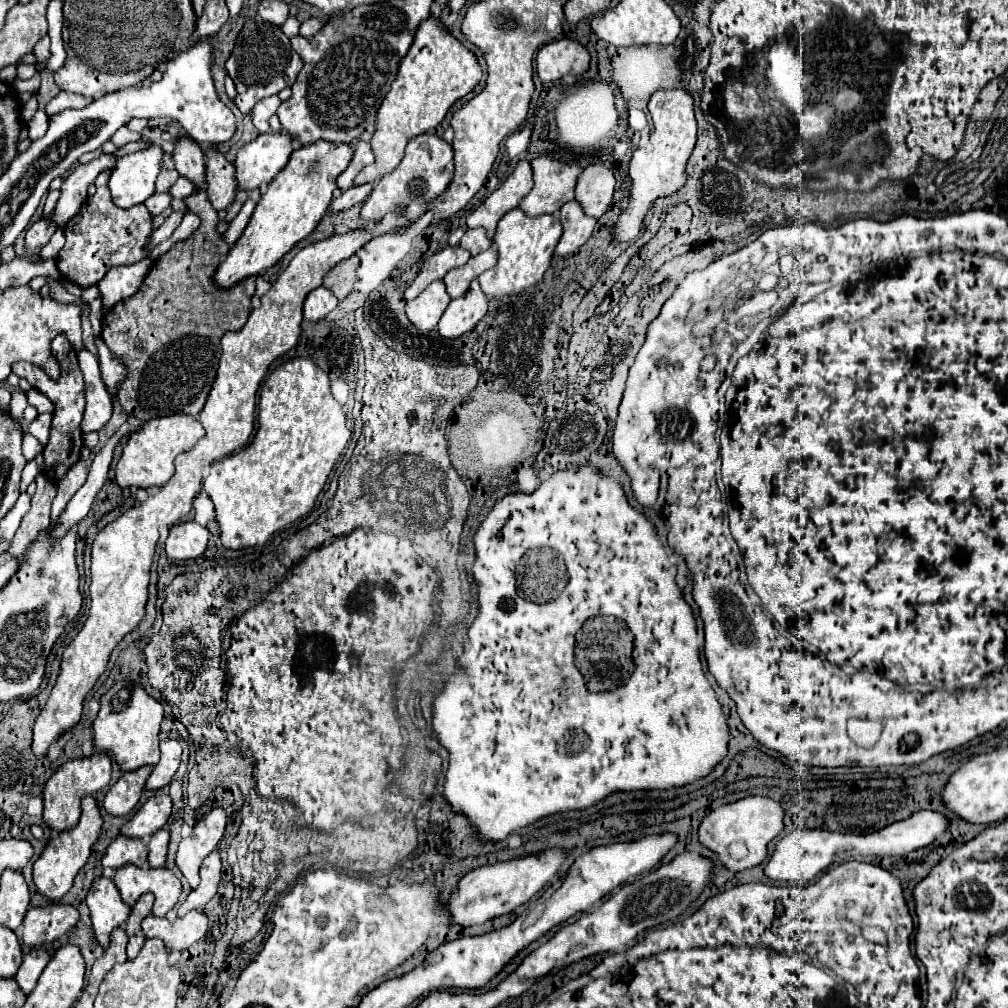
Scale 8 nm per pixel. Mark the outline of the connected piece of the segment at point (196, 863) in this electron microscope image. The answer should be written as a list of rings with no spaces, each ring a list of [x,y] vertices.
[[[216,807],[194,825],[190,837],[180,841],[176,851],[176,865],[192,889],[200,883],[198,877],[200,865],[204,857],[218,847],[224,835],[224,827],[226,827],[226,811]]]

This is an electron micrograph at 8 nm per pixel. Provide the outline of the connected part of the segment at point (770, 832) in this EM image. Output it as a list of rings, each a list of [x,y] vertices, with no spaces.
[[[750,795],[736,803],[722,805],[708,813],[698,827],[698,841],[718,855],[718,861],[730,871],[744,871],[760,865],[766,859],[766,845],[782,831],[784,827],[784,809],[780,803]]]

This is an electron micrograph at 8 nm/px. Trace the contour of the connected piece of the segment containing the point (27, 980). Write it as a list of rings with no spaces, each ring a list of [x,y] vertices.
[[[44,947],[30,949],[30,951],[24,955],[24,961],[22,961],[18,973],[14,975],[14,979],[18,981],[18,985],[22,987],[22,991],[24,991],[26,995],[34,989],[40,973],[42,973],[44,967],[48,965],[48,961],[50,961],[50,955],[48,955],[48,951],[46,951]]]

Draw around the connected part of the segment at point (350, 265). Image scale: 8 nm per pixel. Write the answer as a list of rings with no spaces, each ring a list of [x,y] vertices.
[[[352,255],[350,259],[346,259],[344,263],[338,263],[326,277],[324,277],[324,287],[330,289],[338,301],[342,301],[356,283],[356,269],[360,265],[360,259],[356,255]]]

